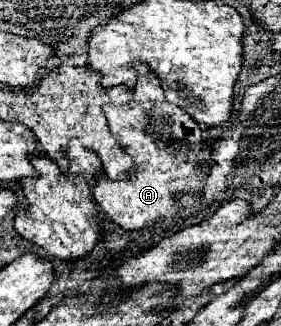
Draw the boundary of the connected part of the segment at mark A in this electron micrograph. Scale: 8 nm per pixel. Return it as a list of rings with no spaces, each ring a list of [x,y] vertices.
[[[135,63],[135,69],[137,85],[131,101],[123,107],[105,107],[105,115],[113,137],[125,147],[137,167],[133,179],[127,183],[101,177],[93,187],[93,197],[103,213],[125,231],[147,231],[155,221],[179,217],[181,205],[175,197],[179,193],[189,193],[193,187],[201,187],[207,171],[199,161],[203,151],[203,131],[199,125],[193,123],[185,111],[163,99],[161,81],[149,71],[149,67]]]

